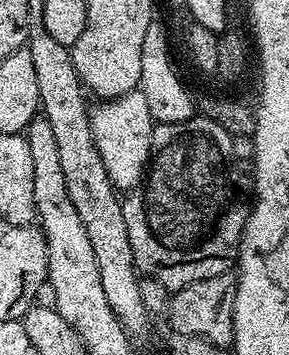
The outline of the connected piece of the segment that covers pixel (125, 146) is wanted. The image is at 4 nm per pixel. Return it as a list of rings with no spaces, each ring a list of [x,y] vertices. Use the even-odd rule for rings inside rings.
[[[137,88],[97,103],[98,106],[89,110],[96,151],[100,151],[104,171],[108,171],[115,189],[129,191],[141,182],[150,159],[150,136],[156,122],[148,111],[148,99],[144,99],[141,88]]]

